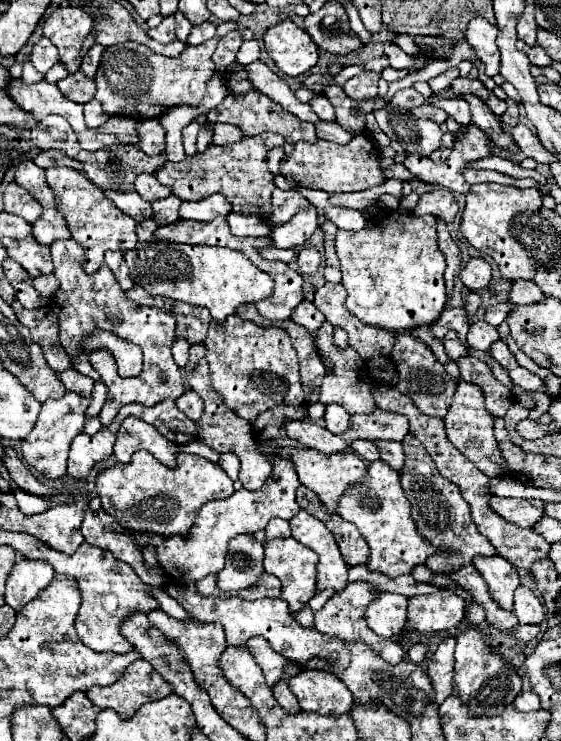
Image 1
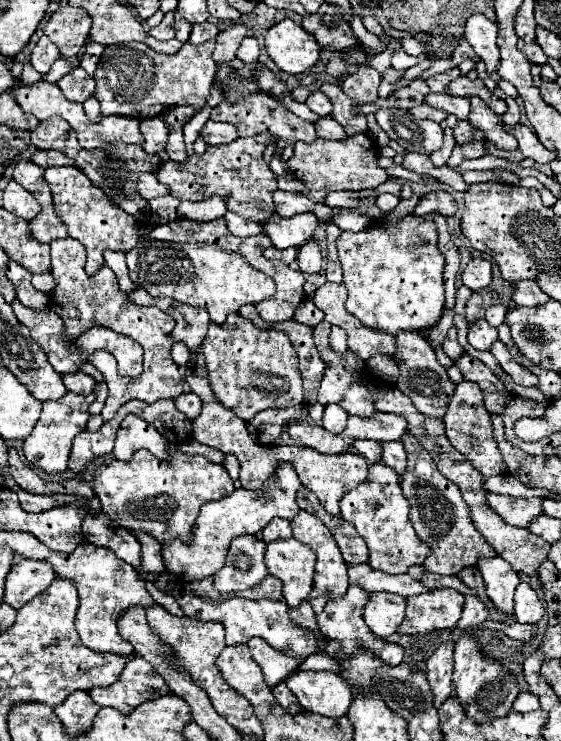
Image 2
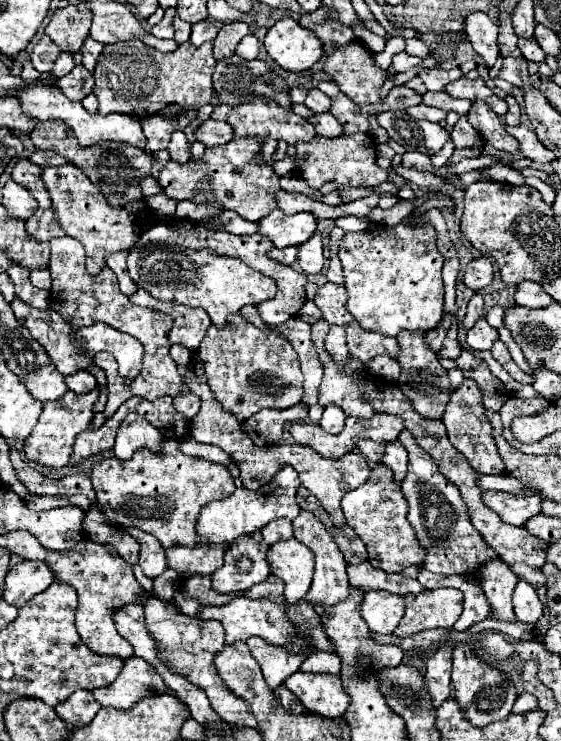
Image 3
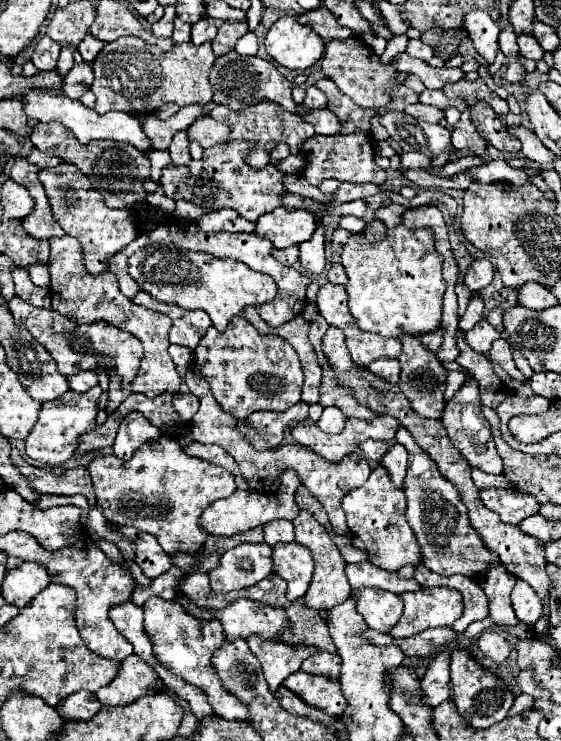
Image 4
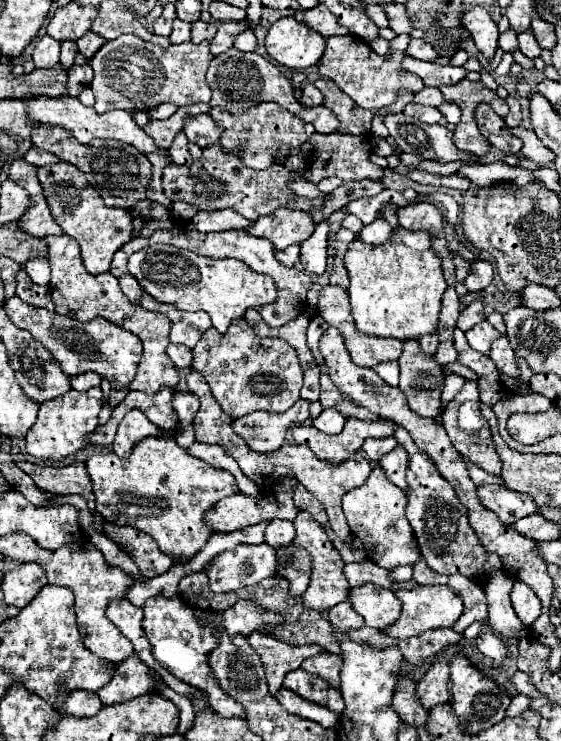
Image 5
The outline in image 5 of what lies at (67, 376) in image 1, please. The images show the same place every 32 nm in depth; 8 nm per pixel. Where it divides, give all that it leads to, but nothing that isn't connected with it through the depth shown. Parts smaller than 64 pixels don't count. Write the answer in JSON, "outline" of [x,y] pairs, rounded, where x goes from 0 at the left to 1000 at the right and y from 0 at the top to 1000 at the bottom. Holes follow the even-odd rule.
{"outline":[[[146,502],[135,507],[125,507],[125,521],[139,529],[153,529],[168,521],[178,521],[178,505],[171,502]]]}

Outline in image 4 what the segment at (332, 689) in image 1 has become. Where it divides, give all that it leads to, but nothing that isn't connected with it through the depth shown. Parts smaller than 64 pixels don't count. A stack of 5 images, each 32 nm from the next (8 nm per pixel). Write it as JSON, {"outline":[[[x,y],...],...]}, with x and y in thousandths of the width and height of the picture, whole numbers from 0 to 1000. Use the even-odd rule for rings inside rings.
{"outline":[[[531,904],[506,918],[506,926],[535,939],[549,953],[570,955],[578,964],[606,969],[617,955],[617,942],[606,931],[602,918],[585,918],[578,912]]]}

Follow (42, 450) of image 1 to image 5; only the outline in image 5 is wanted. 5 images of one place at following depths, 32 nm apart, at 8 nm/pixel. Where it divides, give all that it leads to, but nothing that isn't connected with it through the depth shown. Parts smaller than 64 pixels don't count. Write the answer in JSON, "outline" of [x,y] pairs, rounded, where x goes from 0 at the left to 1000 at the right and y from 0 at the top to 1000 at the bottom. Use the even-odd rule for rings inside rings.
{"outline":[[[160,524],[157,529],[125,526],[100,540],[71,545],[68,567],[46,588],[46,610],[78,623],[107,623],[118,615],[139,610],[150,602],[150,591],[175,575],[175,559],[182,553],[182,526]]]}

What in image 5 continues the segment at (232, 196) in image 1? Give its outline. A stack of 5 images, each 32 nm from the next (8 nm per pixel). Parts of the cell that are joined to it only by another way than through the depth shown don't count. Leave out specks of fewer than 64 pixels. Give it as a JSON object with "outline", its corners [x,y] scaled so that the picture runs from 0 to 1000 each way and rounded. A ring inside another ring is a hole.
{"outline":[[[381,194],[364,200],[360,213],[346,216],[342,224],[303,221],[292,229],[289,251],[292,251],[292,262],[303,270],[328,270],[335,275],[346,275],[357,283],[414,281],[435,294],[453,300],[460,291],[485,289],[499,278],[520,281],[513,275],[513,267],[520,265],[520,256],[513,254],[517,238],[485,238],[488,232],[492,232],[488,227],[474,227],[467,232],[439,227],[417,205],[399,205],[392,194]],[[367,243],[389,243],[389,246],[367,246]]]}

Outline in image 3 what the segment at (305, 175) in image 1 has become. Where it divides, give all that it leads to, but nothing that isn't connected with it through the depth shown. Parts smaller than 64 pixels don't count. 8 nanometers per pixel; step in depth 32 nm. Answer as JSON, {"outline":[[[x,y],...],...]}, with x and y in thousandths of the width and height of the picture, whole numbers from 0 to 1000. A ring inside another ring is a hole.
{"outline":[[[627,181],[606,186],[574,186],[563,184],[556,192],[528,194],[528,235],[545,243],[545,248],[560,256],[570,256],[578,246],[595,246],[599,254],[613,251],[660,251],[670,254],[674,248],[692,243],[692,232],[670,221],[670,200],[667,189],[656,181]]]}

